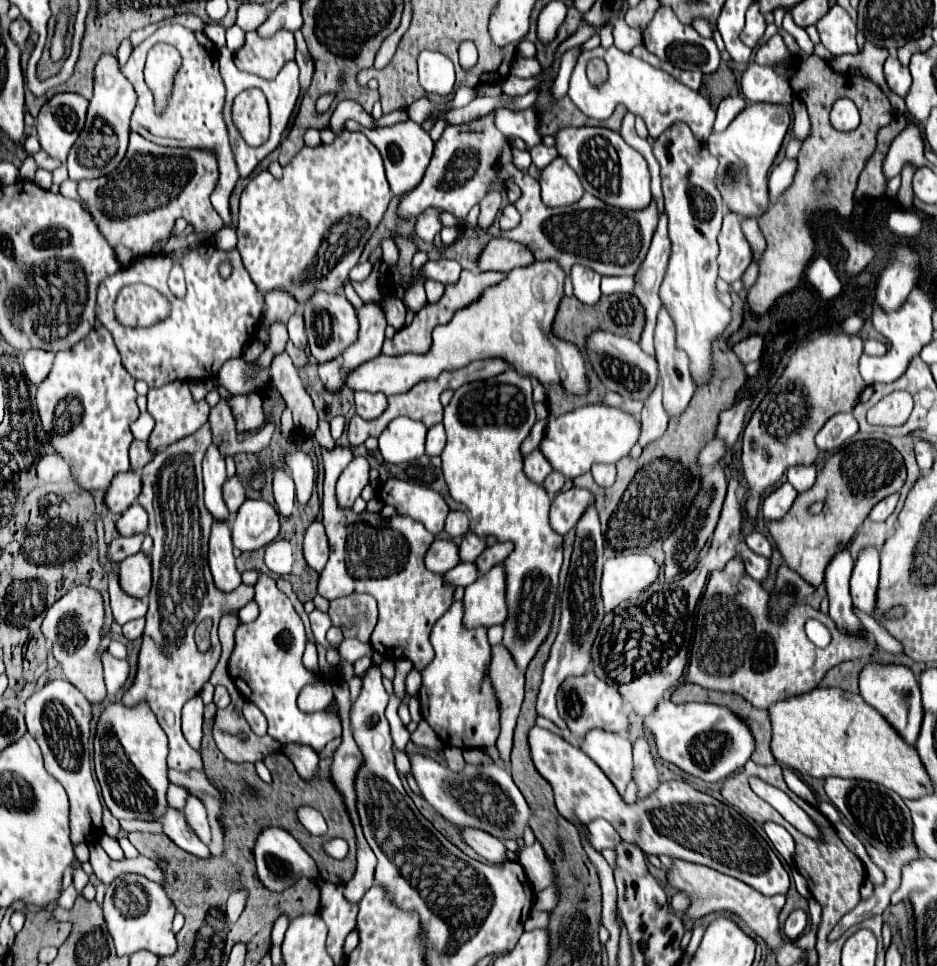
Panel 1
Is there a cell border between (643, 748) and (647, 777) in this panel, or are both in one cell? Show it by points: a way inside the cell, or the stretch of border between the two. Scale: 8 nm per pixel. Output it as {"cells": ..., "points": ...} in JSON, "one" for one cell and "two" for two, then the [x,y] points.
{"cells":"one","points":[[645,763]]}

